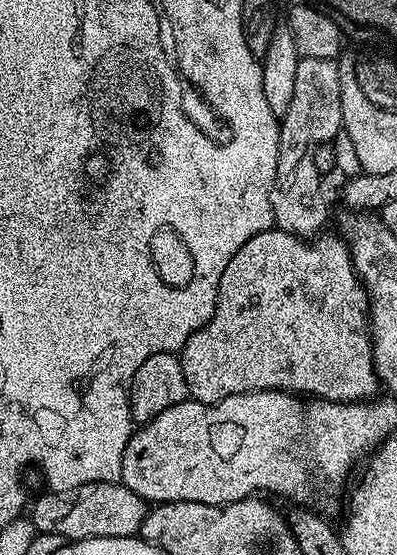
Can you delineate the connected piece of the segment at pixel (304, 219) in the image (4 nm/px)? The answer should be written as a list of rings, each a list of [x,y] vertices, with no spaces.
[[[299,57],[296,64],[296,85],[292,105],[280,119],[276,180],[270,203],[274,226],[298,238],[311,239],[321,235],[326,226],[326,198],[322,195],[323,175],[316,172],[314,150],[325,142],[333,143],[342,129],[340,116],[340,72],[333,58]]]

